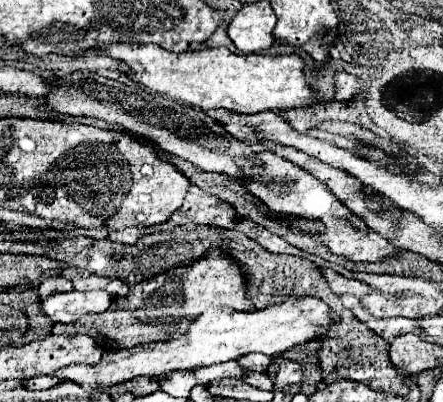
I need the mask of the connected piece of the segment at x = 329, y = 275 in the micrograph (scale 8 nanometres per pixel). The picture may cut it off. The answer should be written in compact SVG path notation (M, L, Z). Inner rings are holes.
M319 266L323 278L327 280L329 288L333 290L333 294L337 296L343 296L343 294L351 294L355 298L361 298L361 296L367 296L373 288L367 286L365 282L359 282L359 280L353 280L353 278L345 278L337 272L333 272L331 268L325 268L325 266Z

